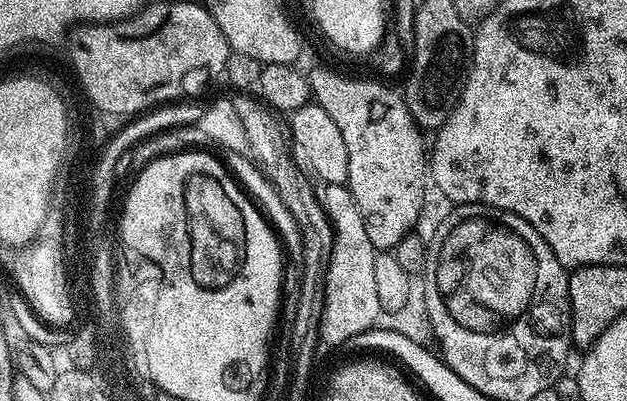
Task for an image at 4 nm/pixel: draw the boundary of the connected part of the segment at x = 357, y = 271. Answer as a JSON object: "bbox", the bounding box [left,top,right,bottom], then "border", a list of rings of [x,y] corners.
{"bbox":[316,184,382,345],"border":[[[319,184],[316,192],[320,207],[334,227],[334,242],[327,264],[325,289],[322,293],[322,313],[319,315],[318,336],[321,344],[342,345],[361,333],[373,330],[379,324],[382,313],[380,299],[376,295],[374,254],[376,252],[368,231],[364,231],[364,219],[356,199],[352,199],[350,186]]]}

